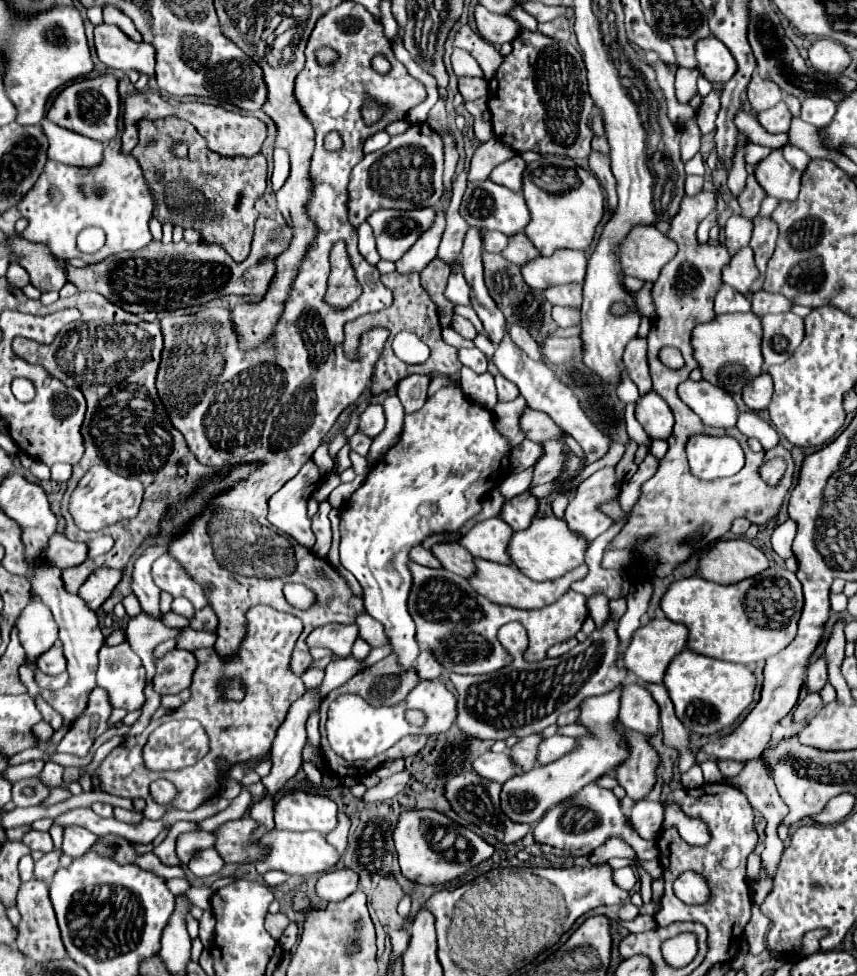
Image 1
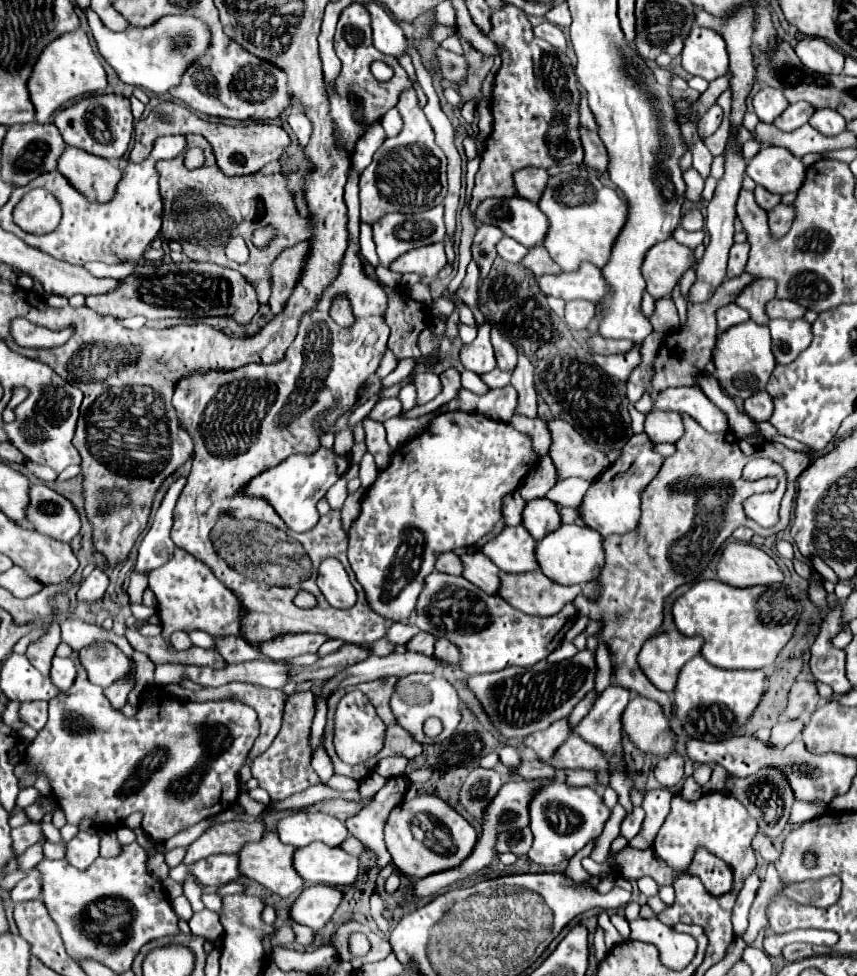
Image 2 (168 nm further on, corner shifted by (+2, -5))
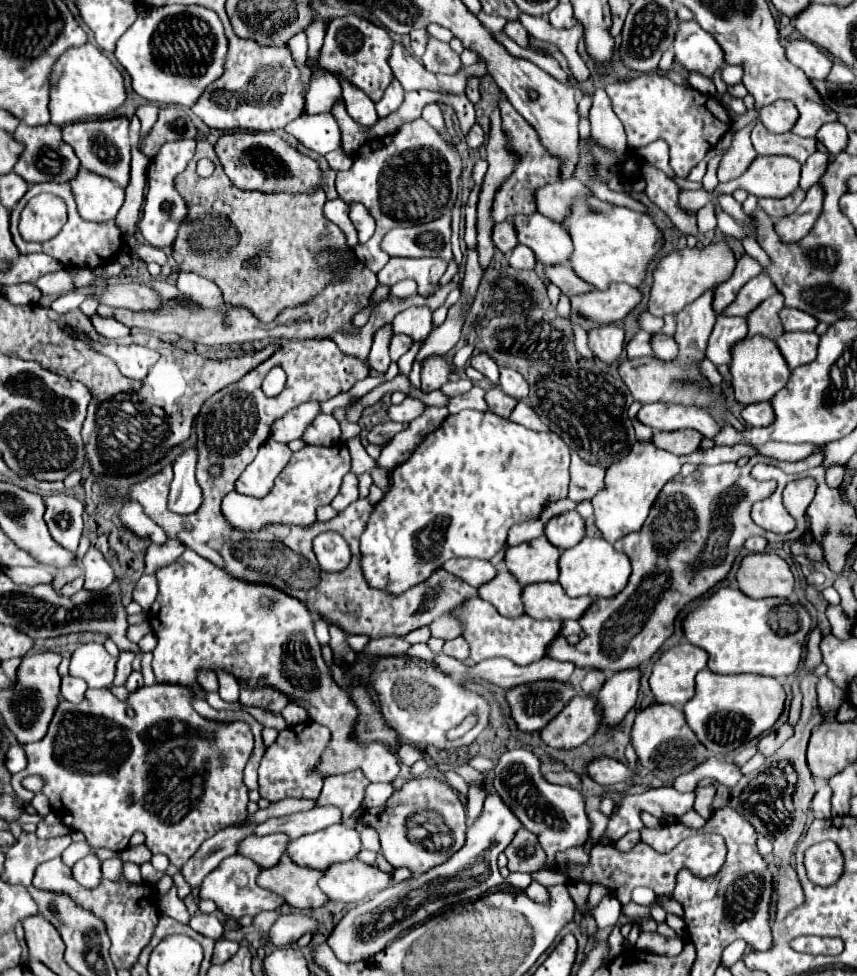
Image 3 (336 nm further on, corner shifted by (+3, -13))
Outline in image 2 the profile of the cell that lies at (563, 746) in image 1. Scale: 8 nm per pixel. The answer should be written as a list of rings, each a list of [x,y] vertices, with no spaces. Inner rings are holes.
[[[571,734],[553,754],[549,762],[557,772],[561,770],[607,770],[605,756],[591,744]]]

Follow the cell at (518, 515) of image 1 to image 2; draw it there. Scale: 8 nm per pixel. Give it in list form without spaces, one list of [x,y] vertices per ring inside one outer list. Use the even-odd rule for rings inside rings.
[[[547,498],[529,500],[529,502],[525,504],[521,516],[523,516],[521,526],[523,526],[535,540],[541,540],[545,534],[557,530],[557,526],[561,524],[557,506],[555,506],[551,500],[547,500]]]

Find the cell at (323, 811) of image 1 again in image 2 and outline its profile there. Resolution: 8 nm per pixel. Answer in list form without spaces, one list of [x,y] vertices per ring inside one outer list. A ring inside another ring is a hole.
[[[289,812],[277,822],[277,834],[283,844],[295,848],[315,840],[321,840],[327,846],[339,846],[349,836],[341,820],[323,812]]]

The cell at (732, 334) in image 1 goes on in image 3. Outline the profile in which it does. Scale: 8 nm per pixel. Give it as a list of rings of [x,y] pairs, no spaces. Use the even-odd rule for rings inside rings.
[[[760,336],[746,338],[744,342],[740,342],[740,346],[736,346],[736,350],[732,350],[730,372],[732,372],[734,394],[740,404],[754,404],[754,402],[772,400],[772,396],[788,384],[790,374],[792,374],[780,348],[776,346],[776,342],[772,342],[770,338],[760,338]]]

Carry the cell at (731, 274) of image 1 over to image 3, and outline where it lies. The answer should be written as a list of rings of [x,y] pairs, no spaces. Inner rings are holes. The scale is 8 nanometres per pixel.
[[[774,294],[772,298],[764,300],[746,320],[748,320],[748,328],[750,334],[748,336],[766,336],[770,340],[776,340],[784,334],[782,322],[778,312],[784,308],[784,296],[782,294]]]

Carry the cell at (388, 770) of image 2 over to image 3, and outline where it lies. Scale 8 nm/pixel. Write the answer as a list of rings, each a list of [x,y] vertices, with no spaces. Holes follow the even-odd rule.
[[[400,742],[400,746],[398,746],[398,756],[400,756],[400,760],[402,760],[402,764],[406,764],[406,766],[412,766],[416,760],[420,760],[420,758],[424,758],[424,752],[420,750],[420,748],[416,748],[416,746],[412,746],[412,744],[408,744],[408,742]]]

